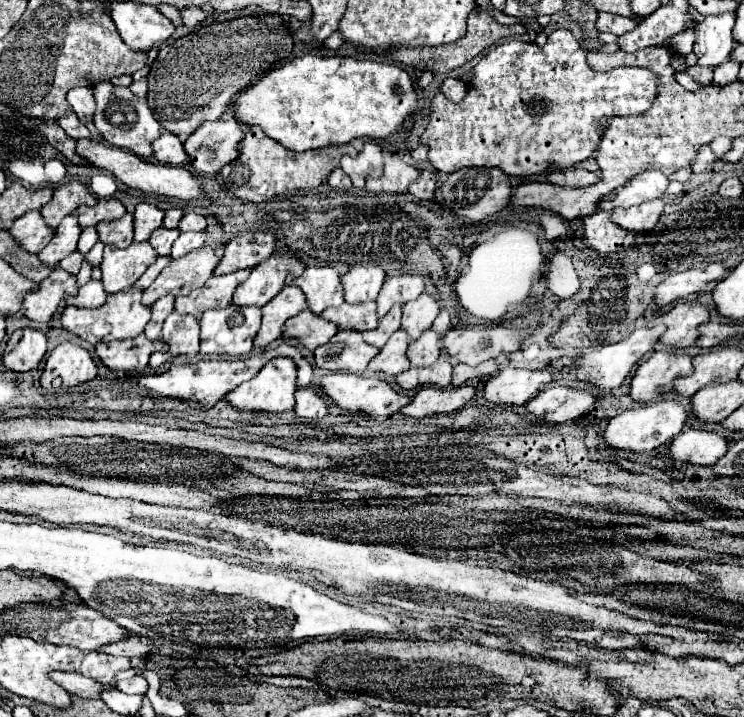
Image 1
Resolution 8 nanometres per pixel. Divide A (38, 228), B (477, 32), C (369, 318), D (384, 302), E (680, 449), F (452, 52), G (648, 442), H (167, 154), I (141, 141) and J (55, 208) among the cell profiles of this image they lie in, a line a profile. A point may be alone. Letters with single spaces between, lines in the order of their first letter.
A
B F
C
D
E
G
H
I
J

